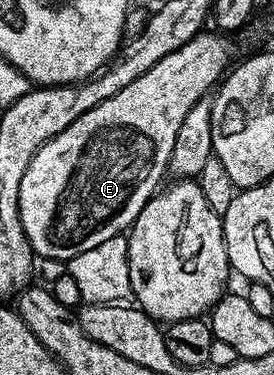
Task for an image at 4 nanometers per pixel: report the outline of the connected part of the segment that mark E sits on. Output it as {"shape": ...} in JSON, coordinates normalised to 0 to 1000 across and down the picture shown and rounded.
{"shape":[[[763,88],[715,91],[668,128],[646,128],[624,149],[595,149],[566,181],[522,192],[507,213],[478,213],[478,224],[464,224],[449,245],[420,245],[405,267],[376,267],[376,277],[303,299],[303,309],[128,405],[99,459],[84,459],[84,491],[69,491],[69,576],[84,619],[139,691],[248,693],[405,632],[453,627],[547,528],[577,515],[588,472],[617,453],[639,363],[682,299],[810,216],[843,176],[836,112],[821,104],[832,99]]]}

